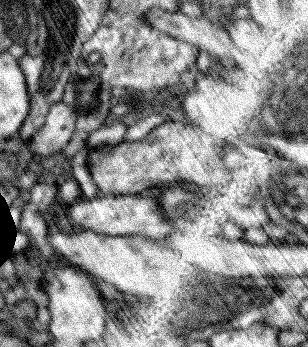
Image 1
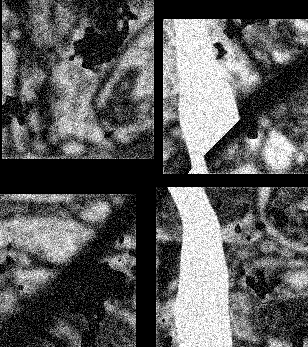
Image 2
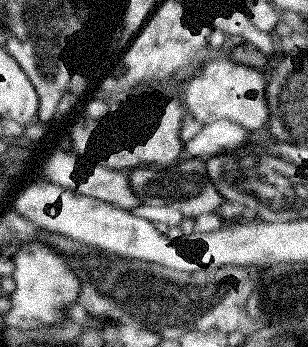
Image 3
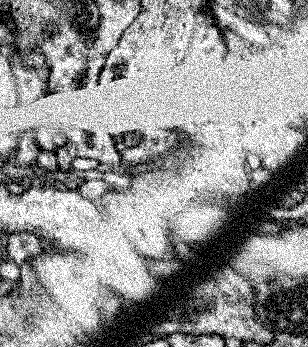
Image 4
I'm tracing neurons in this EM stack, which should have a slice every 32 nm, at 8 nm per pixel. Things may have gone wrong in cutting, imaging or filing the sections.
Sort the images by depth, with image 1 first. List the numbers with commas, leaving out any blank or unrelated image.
1, 3, 4, 2

